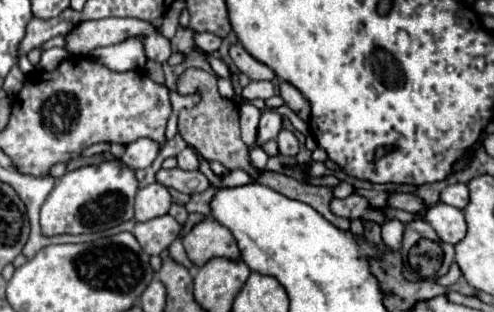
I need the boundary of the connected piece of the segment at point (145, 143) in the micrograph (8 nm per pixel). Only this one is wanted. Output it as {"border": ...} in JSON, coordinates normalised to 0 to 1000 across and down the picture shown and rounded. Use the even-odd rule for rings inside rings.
{"border":[[[279,446],[279,452],[263,458],[263,465],[255,465],[255,484],[243,503],[243,516],[255,535],[267,535],[267,548],[275,548],[275,542],[300,535],[316,510],[320,490],[324,490],[324,471],[312,452],[304,452],[304,446]]]}

